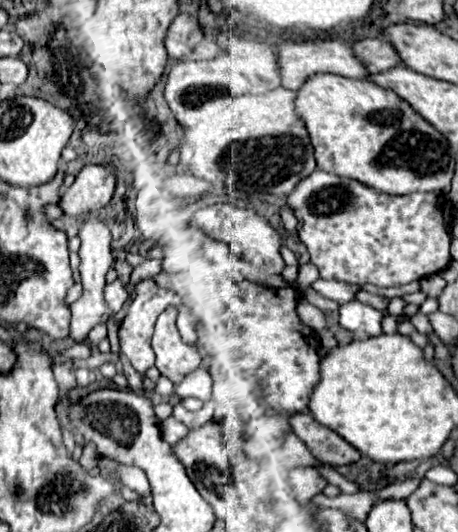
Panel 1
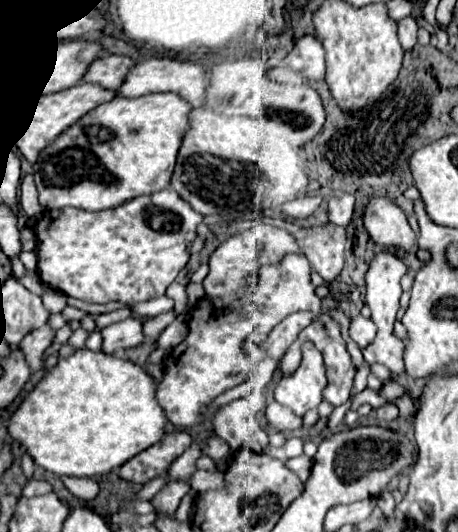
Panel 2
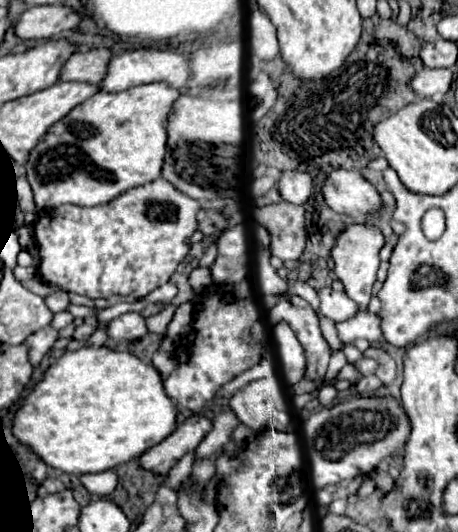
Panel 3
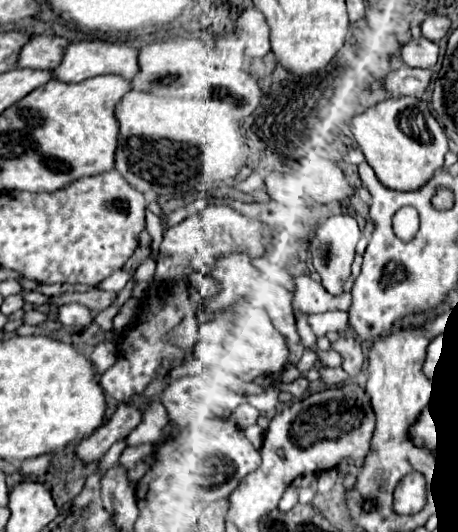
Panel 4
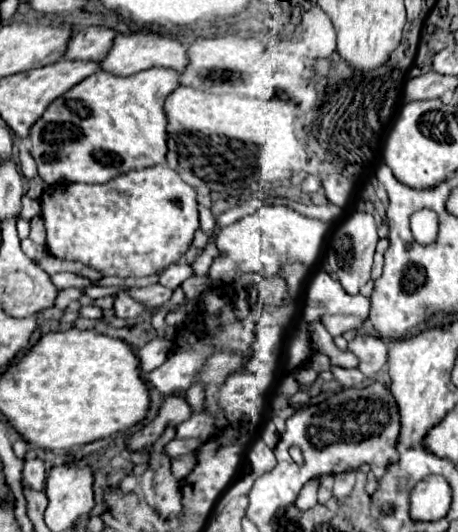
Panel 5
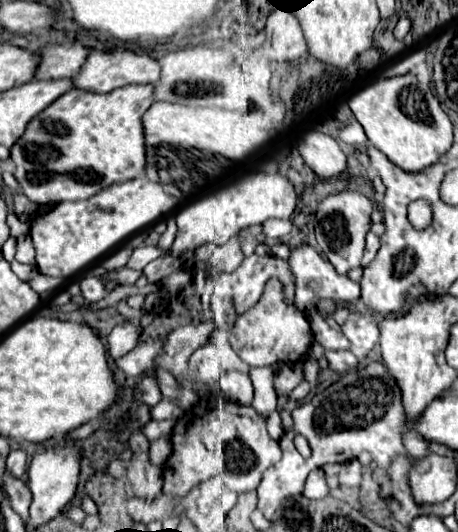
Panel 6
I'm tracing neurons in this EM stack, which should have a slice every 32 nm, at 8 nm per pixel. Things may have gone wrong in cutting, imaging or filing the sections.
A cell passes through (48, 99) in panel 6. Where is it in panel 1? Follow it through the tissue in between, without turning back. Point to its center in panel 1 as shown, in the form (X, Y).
(446, 107)

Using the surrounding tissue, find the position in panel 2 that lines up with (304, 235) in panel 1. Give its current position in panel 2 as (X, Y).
(181, 254)

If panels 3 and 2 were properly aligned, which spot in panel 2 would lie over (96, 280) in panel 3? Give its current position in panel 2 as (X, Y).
(97, 285)

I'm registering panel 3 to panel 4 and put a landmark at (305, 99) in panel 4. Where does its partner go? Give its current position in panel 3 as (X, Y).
(317, 96)

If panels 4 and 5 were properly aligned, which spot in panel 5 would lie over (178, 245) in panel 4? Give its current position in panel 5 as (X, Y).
(234, 243)

